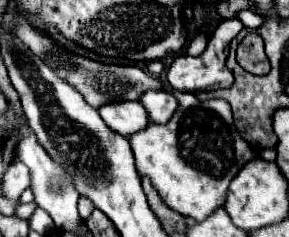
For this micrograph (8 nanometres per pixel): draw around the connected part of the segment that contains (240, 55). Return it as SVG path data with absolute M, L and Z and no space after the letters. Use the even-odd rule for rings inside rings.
M249 32L237 46L237 62L251 74L267 74L269 60L263 50L263 38L257 32Z

